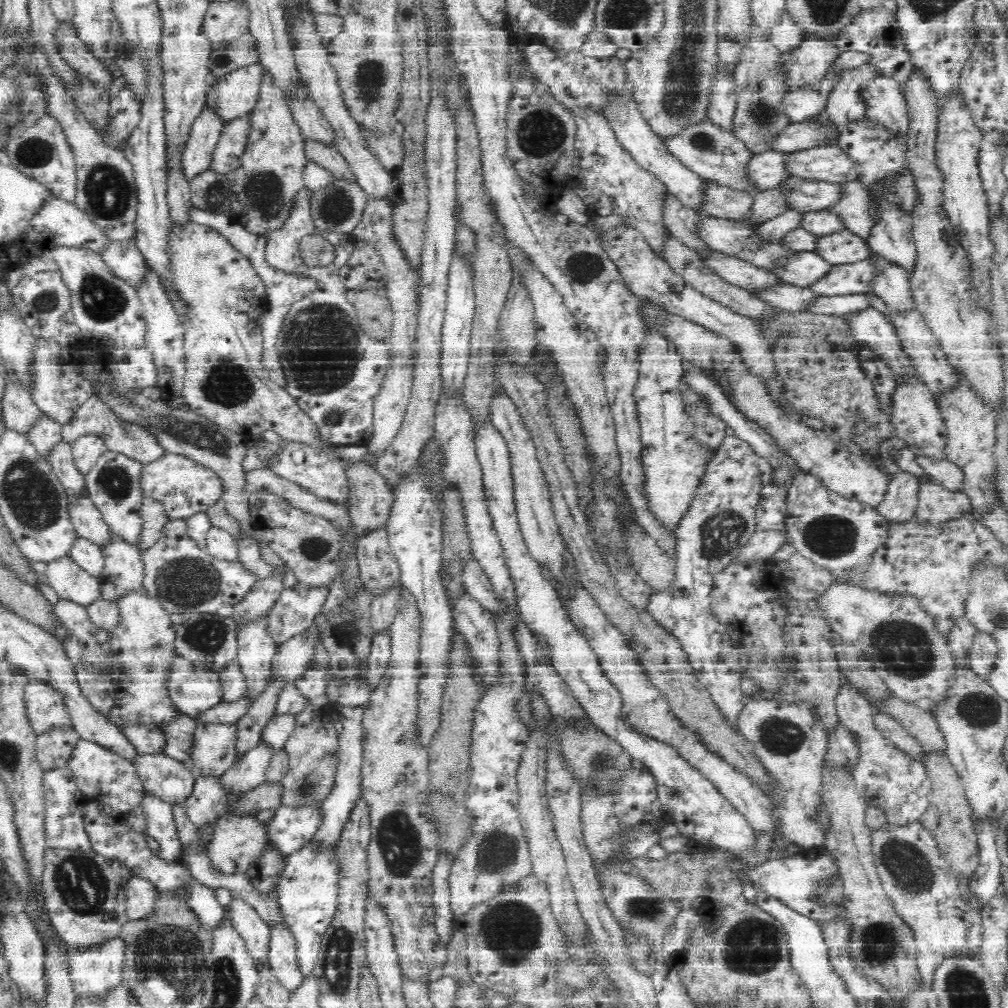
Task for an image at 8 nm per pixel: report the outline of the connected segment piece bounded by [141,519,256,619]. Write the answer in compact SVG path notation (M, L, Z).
M170 519L158 542L142 554L142 591L158 599L168 614L180 614L183 619L200 612L216 612L224 604L236 604L252 588L256 577L238 561L212 556L196 545L185 530L184 519Z

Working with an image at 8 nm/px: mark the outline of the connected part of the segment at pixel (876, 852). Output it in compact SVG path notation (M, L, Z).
M921 823L886 825L872 831L872 850L883 887L899 914L914 931L915 963L924 985L932 988L936 969L948 959L974 957L981 952L981 915L972 912L962 899L956 877L942 858L936 839Z

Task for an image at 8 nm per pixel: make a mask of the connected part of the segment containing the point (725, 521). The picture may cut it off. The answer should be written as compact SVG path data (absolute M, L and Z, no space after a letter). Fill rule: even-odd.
M733 433L726 435L704 466L692 500L674 528L678 543L677 589L675 593L654 594L647 608L648 613L660 621L662 627L670 629L681 643L697 681L712 697L726 723L738 733L737 722L746 702L738 672L739 650L708 611L708 594L714 575L735 560L758 529L754 514L760 490L770 485L770 472L770 461L760 456L749 442Z

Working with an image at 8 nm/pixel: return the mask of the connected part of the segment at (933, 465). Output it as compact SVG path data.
M919 456L919 463L927 470L934 484L944 487L950 492L964 490L965 472L956 463L946 461L936 461Z

